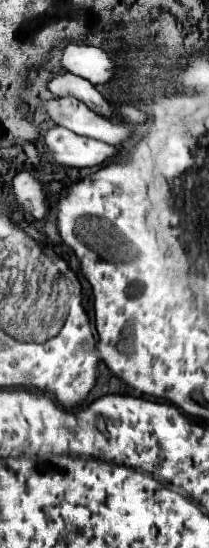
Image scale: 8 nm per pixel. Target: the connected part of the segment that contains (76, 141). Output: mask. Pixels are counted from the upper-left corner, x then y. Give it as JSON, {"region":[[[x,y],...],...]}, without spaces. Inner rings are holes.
{"region":[[[52,127],[42,141],[48,147],[48,151],[54,155],[54,161],[68,167],[102,165],[104,161],[108,161],[118,153],[114,145],[76,135],[70,129],[62,127]]]}

